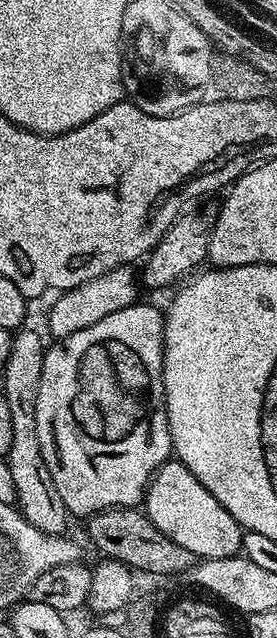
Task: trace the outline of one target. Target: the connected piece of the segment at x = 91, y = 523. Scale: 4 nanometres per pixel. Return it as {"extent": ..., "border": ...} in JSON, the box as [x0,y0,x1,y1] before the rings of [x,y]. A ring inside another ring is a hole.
{"extent":[86,508,198,577],"border":[[[139,508],[103,509],[100,513],[94,513],[87,518],[86,525],[88,525],[88,537],[96,544],[100,555],[114,561],[121,561],[137,574],[153,573],[156,577],[176,577],[179,573],[187,574],[197,564],[198,558],[194,554],[186,551],[186,547],[181,547],[179,543],[174,543],[174,539],[162,535],[162,531],[158,531],[158,527],[154,527],[154,523],[148,518],[147,512]]]}

